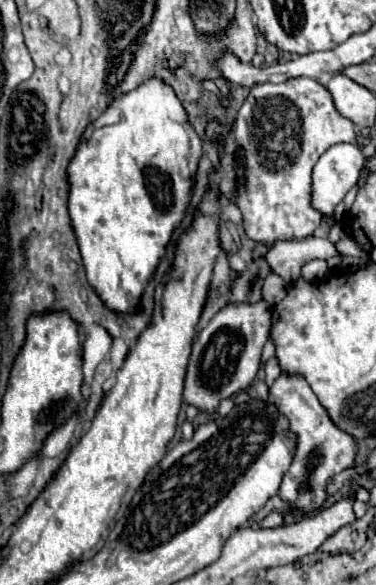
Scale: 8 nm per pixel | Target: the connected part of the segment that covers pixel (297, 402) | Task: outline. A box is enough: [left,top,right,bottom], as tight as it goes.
[268,373,356,515]

